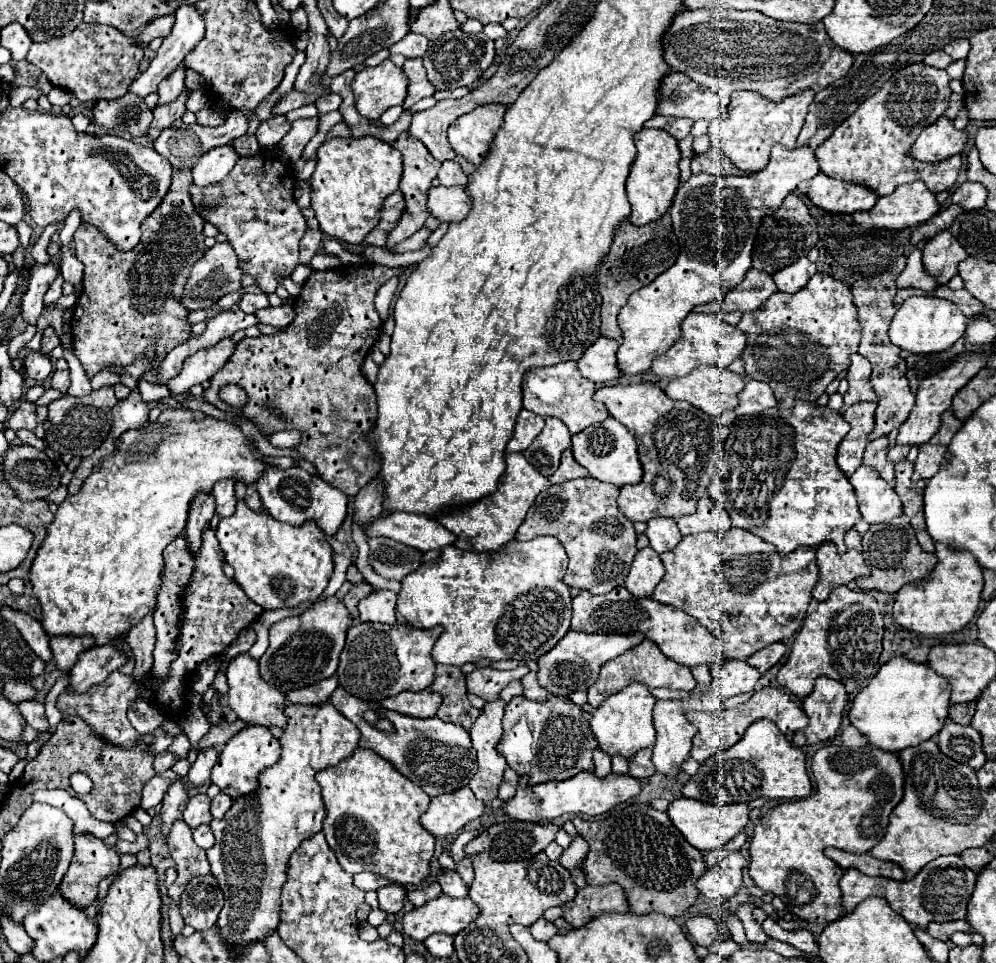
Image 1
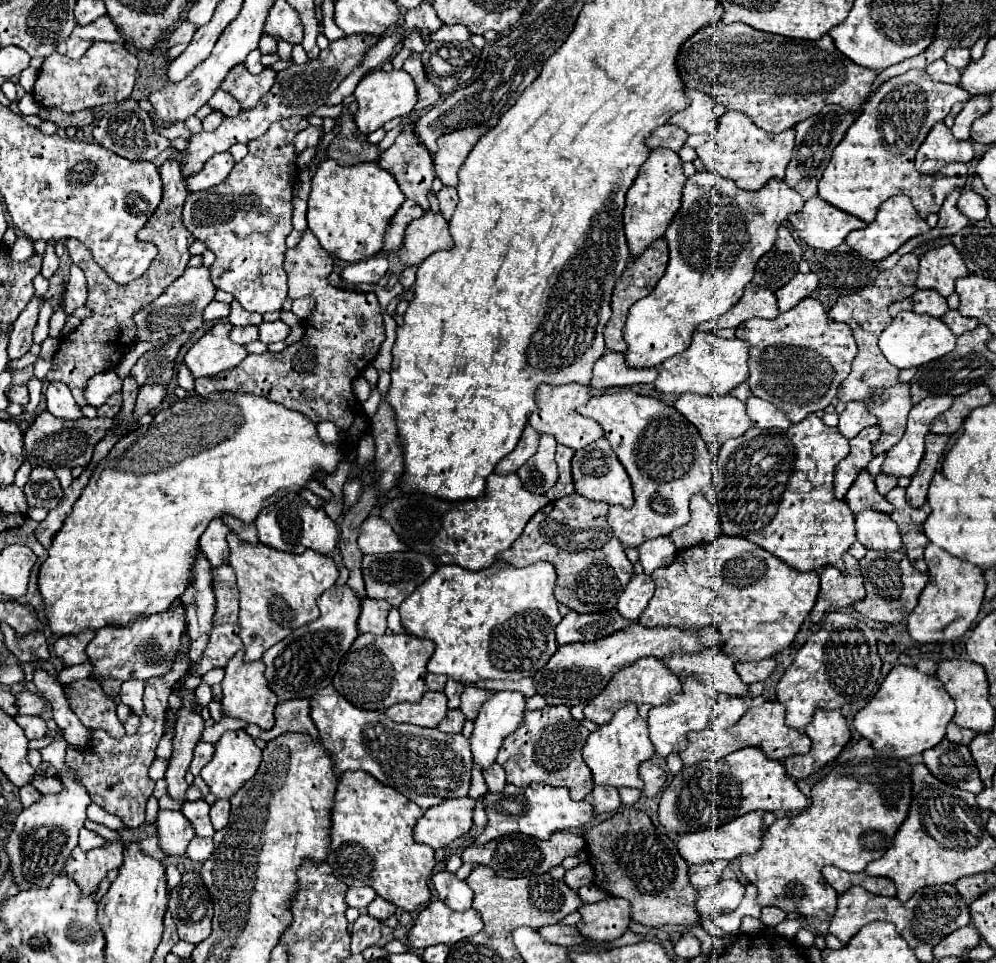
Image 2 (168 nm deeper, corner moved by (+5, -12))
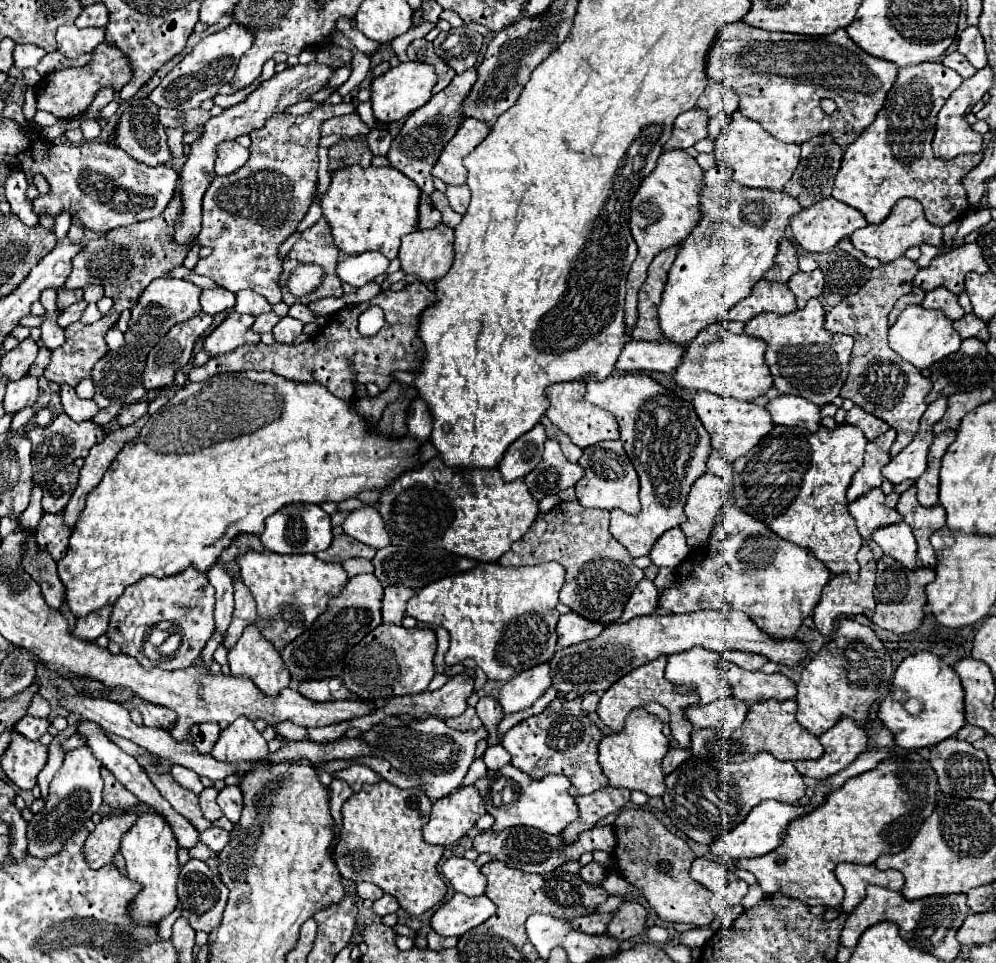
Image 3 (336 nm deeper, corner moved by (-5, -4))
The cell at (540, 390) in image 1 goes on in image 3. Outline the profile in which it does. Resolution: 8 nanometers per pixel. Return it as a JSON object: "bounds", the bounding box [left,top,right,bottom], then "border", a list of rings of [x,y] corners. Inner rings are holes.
{"bounds":[547,380,619,448],"border":[[[581,380],[551,384],[547,388],[547,398],[551,402],[551,408],[547,410],[549,420],[557,428],[561,428],[573,440],[575,446],[587,448],[587,446],[603,442],[603,440],[617,440],[619,438],[619,426],[617,426],[617,420],[611,416],[611,412],[591,408],[589,402],[585,402],[585,384]]]}

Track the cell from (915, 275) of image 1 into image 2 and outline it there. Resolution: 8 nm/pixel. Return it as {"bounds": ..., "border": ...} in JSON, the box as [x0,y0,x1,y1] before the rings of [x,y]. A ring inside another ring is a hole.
{"bounds":[911,288,949,318],"border":[[[917,288],[911,298],[913,298],[913,310],[917,314],[931,314],[931,316],[941,318],[949,310],[945,298],[939,292],[935,292],[935,290]]]}

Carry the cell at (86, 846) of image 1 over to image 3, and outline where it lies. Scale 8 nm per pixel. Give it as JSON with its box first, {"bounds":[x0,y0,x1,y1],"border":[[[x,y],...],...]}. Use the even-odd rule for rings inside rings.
{"bounds":[85,812,137,868],"border":[[[125,812],[117,816],[101,816],[101,822],[89,834],[85,842],[85,854],[91,868],[101,868],[113,862],[113,856],[119,852],[121,836],[135,824],[137,812]]]}

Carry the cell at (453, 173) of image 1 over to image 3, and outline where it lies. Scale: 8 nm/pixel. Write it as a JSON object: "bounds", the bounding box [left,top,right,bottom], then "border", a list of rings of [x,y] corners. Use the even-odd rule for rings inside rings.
{"bounds":[447,186,471,214],"border":[[[447,186],[447,198],[449,198],[449,204],[451,208],[457,212],[457,214],[465,214],[467,212],[467,206],[469,206],[469,198],[471,198],[471,192],[467,186]]]}

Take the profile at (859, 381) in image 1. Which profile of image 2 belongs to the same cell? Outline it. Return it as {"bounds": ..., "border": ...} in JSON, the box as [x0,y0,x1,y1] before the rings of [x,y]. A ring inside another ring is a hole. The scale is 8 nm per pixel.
{"bounds":[837,400,877,438],"border":[[[851,400],[851,402],[847,402],[847,408],[839,414],[837,428],[845,438],[851,438],[851,436],[857,436],[863,428],[867,428],[871,424],[877,424],[877,420],[875,420],[875,416],[871,416],[867,412],[865,402]]]}

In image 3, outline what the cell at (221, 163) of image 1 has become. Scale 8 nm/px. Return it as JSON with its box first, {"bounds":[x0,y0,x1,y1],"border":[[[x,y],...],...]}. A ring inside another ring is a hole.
{"bounds":[215,142,249,176],"border":[[[221,142],[217,146],[217,160],[215,160],[215,174],[227,176],[237,172],[249,160],[249,150],[237,142]]]}

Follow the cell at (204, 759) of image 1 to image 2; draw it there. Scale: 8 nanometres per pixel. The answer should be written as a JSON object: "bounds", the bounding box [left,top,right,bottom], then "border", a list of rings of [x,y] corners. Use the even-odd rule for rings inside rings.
{"bounds":[189,742,215,776],"border":[[[199,742],[199,744],[195,746],[195,754],[193,754],[193,762],[191,762],[191,766],[189,766],[189,772],[191,772],[193,776],[199,776],[201,768],[213,758],[213,752],[215,752],[215,746],[213,746],[213,744]]]}

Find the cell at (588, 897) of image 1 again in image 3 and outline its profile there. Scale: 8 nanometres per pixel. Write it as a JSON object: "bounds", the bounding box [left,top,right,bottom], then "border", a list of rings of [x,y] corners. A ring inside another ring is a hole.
{"bounds":[607,902,647,940],"border":[[[623,902],[611,920],[607,934],[617,940],[629,940],[643,932],[647,922],[647,910],[637,902]]]}

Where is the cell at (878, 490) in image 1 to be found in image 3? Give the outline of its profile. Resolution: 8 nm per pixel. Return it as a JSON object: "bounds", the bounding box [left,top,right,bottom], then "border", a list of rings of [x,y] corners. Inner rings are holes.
{"bounds":[873,522,919,570],"border":[[[899,522],[899,524],[891,524],[889,528],[881,528],[873,534],[873,542],[879,544],[883,554],[891,556],[899,564],[903,564],[907,570],[913,570],[919,566],[917,544],[909,524]]]}

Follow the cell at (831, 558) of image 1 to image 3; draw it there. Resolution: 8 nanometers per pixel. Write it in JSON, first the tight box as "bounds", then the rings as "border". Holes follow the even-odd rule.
{"bounds":[813,544,877,636],"border":[[[863,544],[863,548],[857,552],[857,562],[861,566],[859,570],[859,580],[857,582],[851,582],[847,574],[841,574],[841,576],[833,576],[827,586],[823,588],[823,594],[821,594],[821,600],[819,604],[815,606],[813,610],[813,622],[817,626],[817,630],[823,634],[823,636],[831,636],[833,630],[835,630],[835,622],[841,620],[839,616],[857,616],[857,614],[863,614],[867,608],[873,610],[875,608],[875,600],[873,600],[873,588],[875,588],[875,568],[877,568],[877,562],[873,558],[873,552],[869,550],[869,546]]]}

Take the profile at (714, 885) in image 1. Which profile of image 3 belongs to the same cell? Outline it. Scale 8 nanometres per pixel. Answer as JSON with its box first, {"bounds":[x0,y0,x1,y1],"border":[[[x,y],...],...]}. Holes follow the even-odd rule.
{"bounds":[725,880,747,906],"border":[[[733,880],[733,882],[729,882],[729,886],[727,886],[727,890],[725,890],[725,904],[727,906],[735,906],[735,904],[739,904],[741,900],[743,900],[743,896],[747,894],[747,884],[743,882],[743,880]]]}

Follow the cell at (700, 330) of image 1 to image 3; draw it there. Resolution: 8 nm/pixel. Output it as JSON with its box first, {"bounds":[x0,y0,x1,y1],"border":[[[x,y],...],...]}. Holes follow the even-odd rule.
{"bounds":[675,322,773,402],"border":[[[715,322],[699,332],[697,338],[685,348],[683,364],[675,370],[675,382],[683,388],[707,390],[719,396],[753,402],[773,386],[773,374],[763,358],[765,350],[767,344],[763,340],[745,334],[731,334],[721,322]]]}

